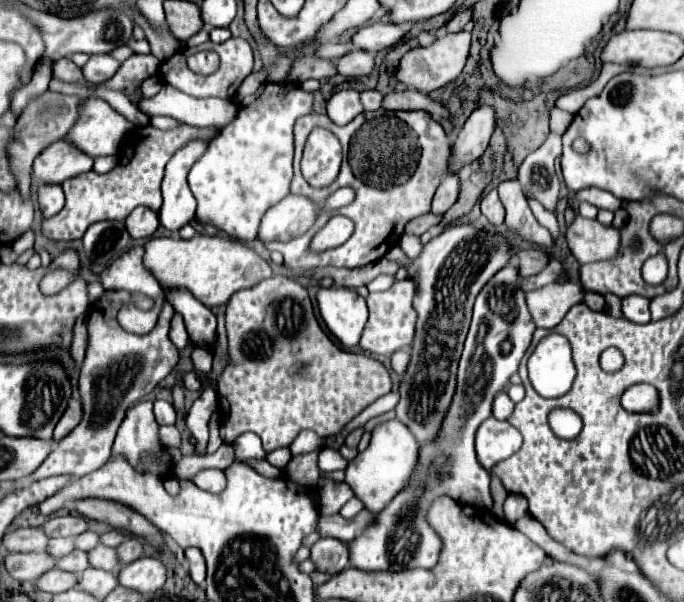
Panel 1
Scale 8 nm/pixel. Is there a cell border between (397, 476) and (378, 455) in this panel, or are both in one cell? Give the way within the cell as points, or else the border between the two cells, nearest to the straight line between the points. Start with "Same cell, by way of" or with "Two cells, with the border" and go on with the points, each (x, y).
Same cell, by way of (386, 466)

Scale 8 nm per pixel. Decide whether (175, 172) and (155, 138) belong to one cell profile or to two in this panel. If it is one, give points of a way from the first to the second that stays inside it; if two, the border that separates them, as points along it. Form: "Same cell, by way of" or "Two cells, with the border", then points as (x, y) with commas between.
Two cells, with the border (158, 212), (162, 208), (164, 201), (161, 194), (161, 184), (165, 177), (165, 168), (170, 159), (190, 141), (200, 140), (208, 142)

